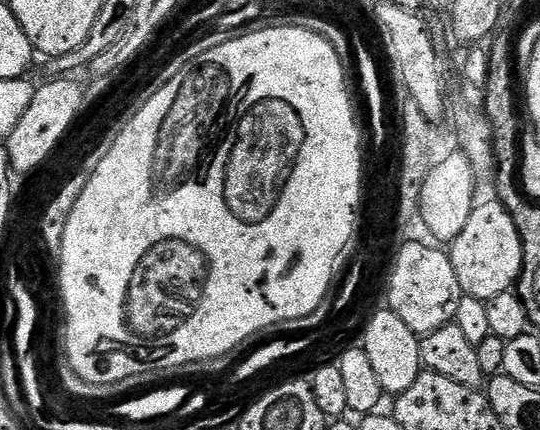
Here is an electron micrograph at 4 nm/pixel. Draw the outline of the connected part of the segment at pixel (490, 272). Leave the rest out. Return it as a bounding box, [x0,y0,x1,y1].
[448,201,522,302]

